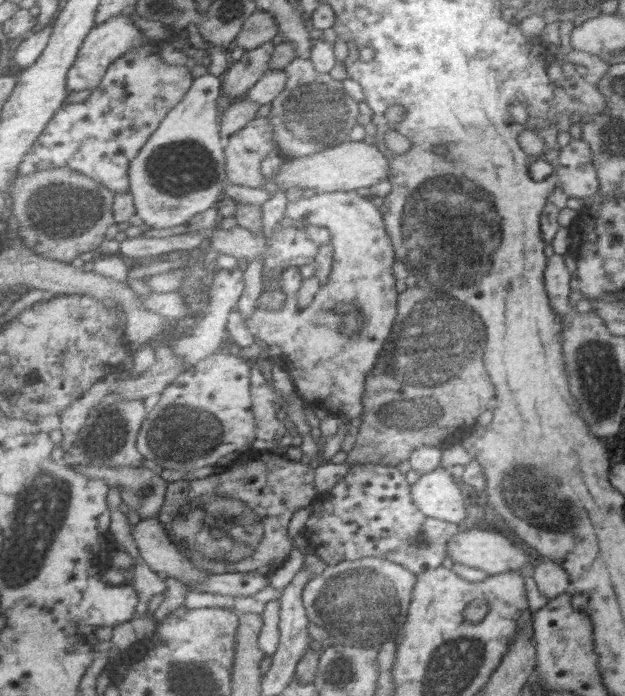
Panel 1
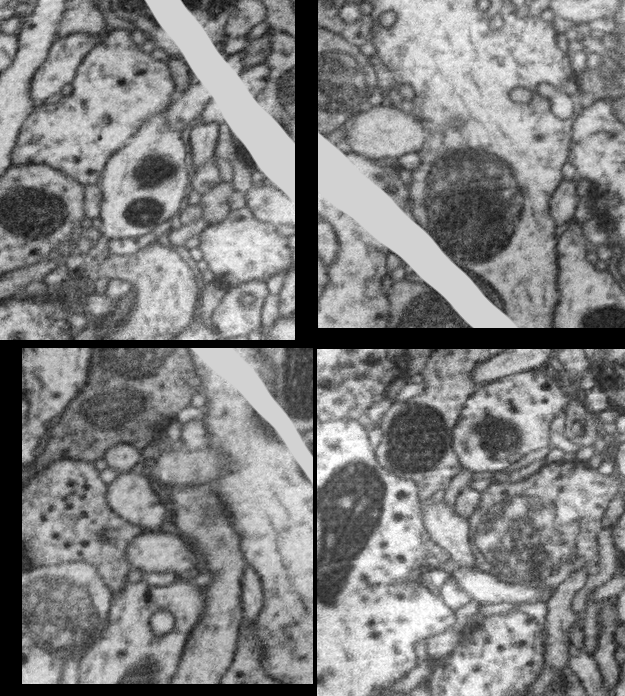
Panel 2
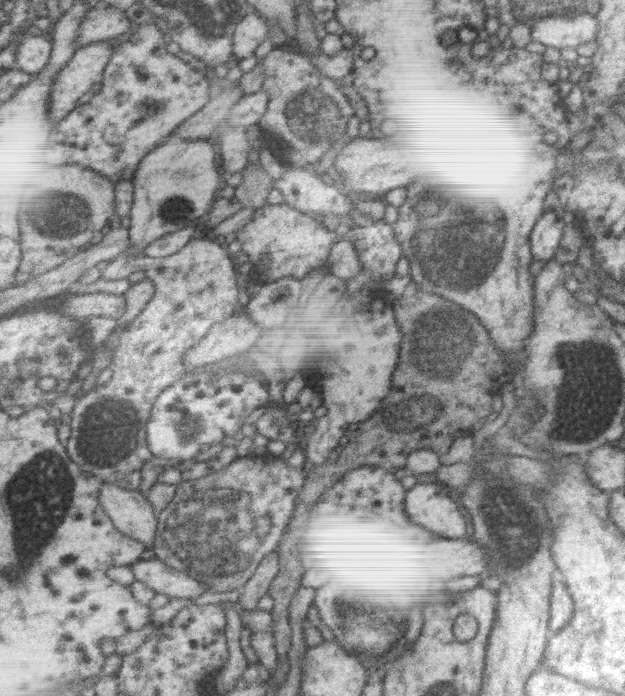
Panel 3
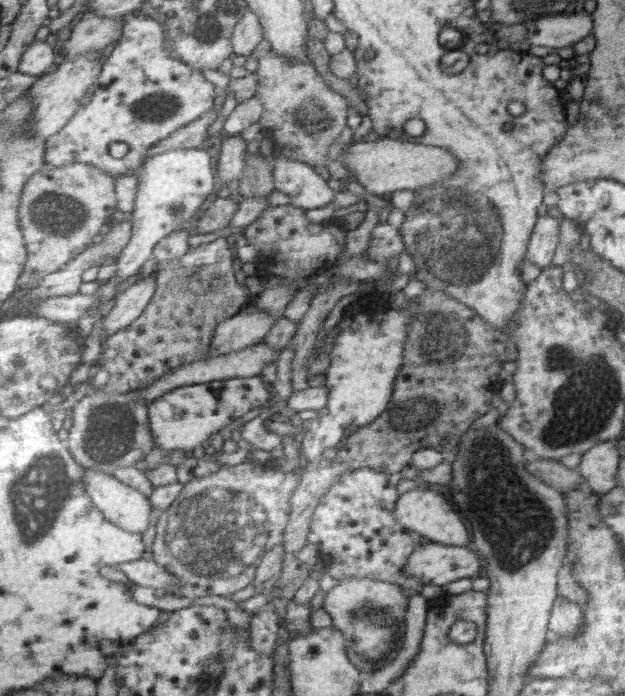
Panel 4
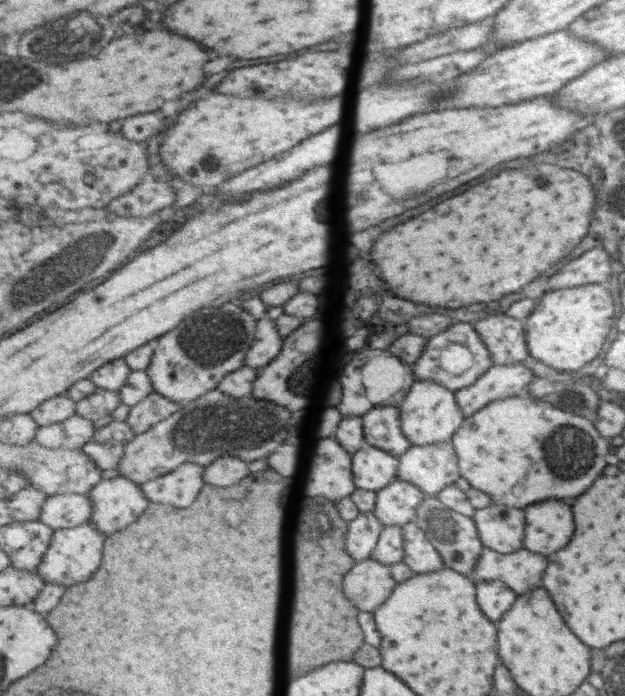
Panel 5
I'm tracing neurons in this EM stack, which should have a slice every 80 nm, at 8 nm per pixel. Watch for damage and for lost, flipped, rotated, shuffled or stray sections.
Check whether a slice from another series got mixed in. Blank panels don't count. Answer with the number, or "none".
5

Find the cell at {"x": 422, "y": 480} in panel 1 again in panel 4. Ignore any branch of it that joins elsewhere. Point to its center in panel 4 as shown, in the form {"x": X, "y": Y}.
{"x": 423, "y": 511}

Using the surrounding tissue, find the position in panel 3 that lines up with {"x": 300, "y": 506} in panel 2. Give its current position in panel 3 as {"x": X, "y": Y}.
{"x": 597, "y": 513}

